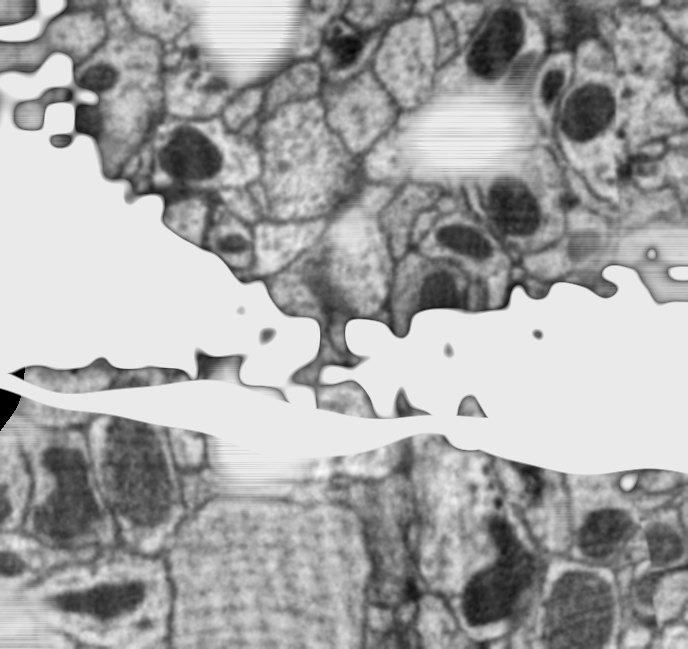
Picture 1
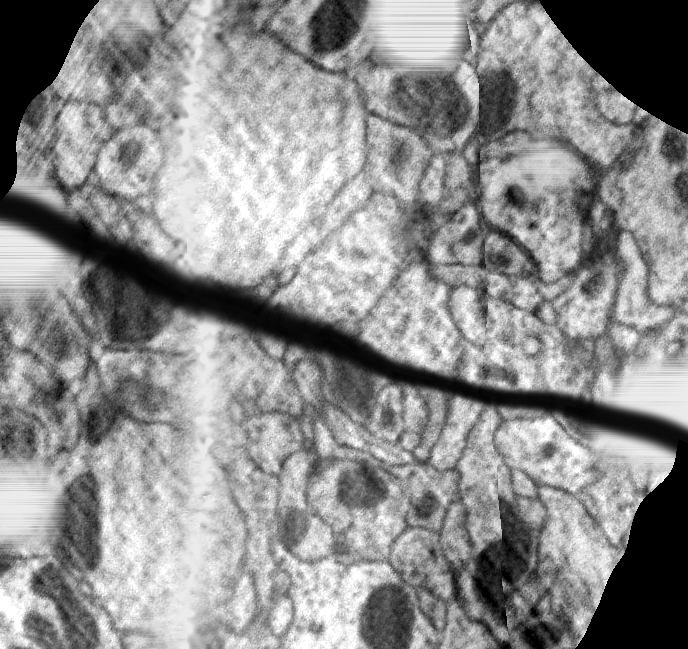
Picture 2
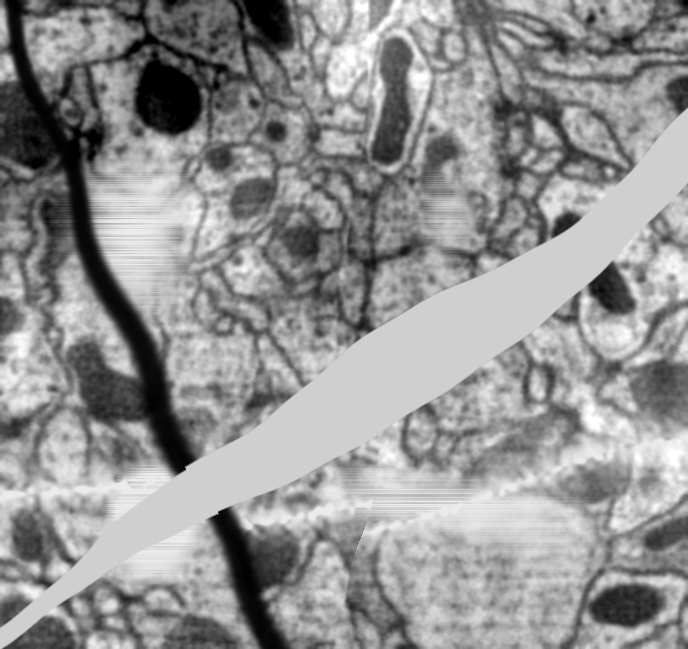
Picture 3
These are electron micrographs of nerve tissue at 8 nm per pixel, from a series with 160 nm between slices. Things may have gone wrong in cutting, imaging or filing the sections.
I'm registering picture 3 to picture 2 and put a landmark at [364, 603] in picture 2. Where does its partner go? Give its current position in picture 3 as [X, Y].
[171, 140]

